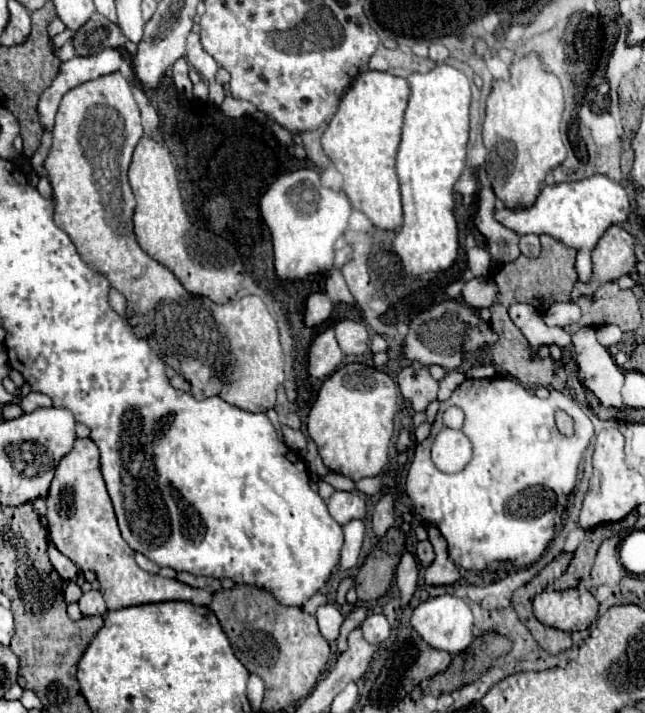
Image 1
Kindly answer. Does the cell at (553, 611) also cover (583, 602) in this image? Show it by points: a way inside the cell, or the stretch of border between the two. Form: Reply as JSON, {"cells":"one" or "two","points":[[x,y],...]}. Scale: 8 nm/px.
{"cells":"one","points":[[559,620],[582,612]]}

